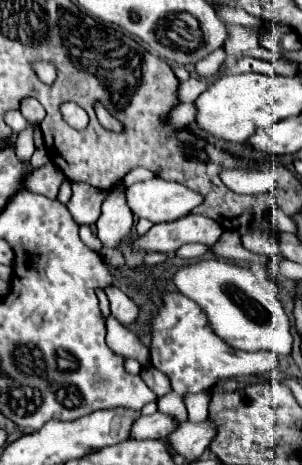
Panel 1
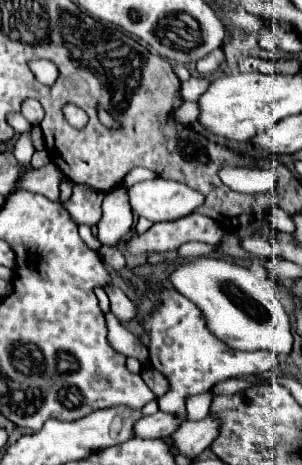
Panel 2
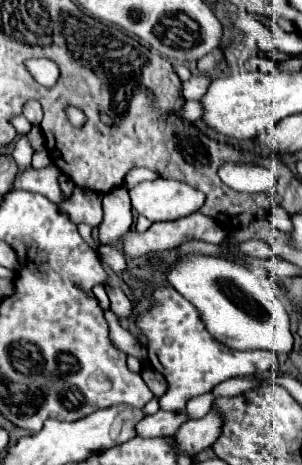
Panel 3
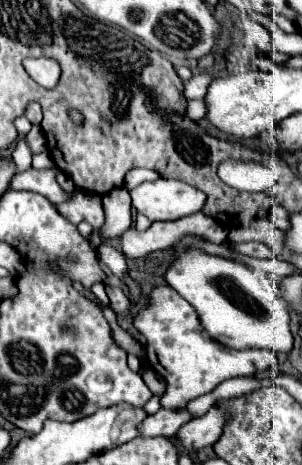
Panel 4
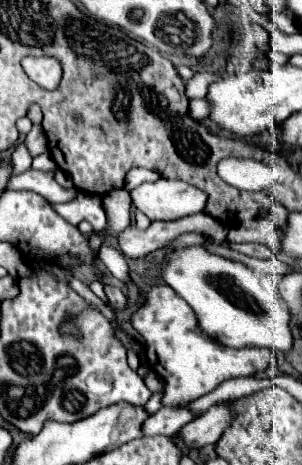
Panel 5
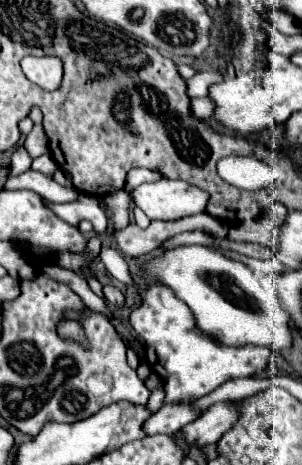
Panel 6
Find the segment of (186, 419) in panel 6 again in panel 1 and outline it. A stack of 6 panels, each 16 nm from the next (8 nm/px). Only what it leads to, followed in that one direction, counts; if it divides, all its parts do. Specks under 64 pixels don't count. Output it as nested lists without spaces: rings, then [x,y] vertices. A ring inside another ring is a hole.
[[[156,412],[152,416],[142,416],[142,420],[136,420],[136,424],[132,426],[132,438],[160,438],[164,440],[168,434],[172,434],[178,428],[178,420]]]

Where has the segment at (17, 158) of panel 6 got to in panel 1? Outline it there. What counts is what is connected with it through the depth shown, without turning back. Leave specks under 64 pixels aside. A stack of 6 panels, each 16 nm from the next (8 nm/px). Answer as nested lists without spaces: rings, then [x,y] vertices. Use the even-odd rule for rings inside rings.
[[[30,124],[24,132],[18,134],[16,138],[16,158],[20,162],[28,162],[30,156],[34,154],[34,144],[32,144],[32,132],[34,132],[34,124]]]

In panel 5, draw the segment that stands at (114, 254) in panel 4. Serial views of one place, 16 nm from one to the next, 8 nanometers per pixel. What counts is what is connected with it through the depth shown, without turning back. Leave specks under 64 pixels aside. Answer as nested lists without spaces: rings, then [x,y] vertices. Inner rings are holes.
[[[102,244],[98,258],[104,262],[104,266],[110,270],[110,274],[112,274],[112,276],[116,276],[118,280],[122,280],[124,284],[128,284],[128,282],[130,282],[128,264],[126,264],[126,260],[124,260],[124,256],[122,256],[122,252],[120,252],[120,250],[116,250],[116,248],[112,248],[112,246]]]

